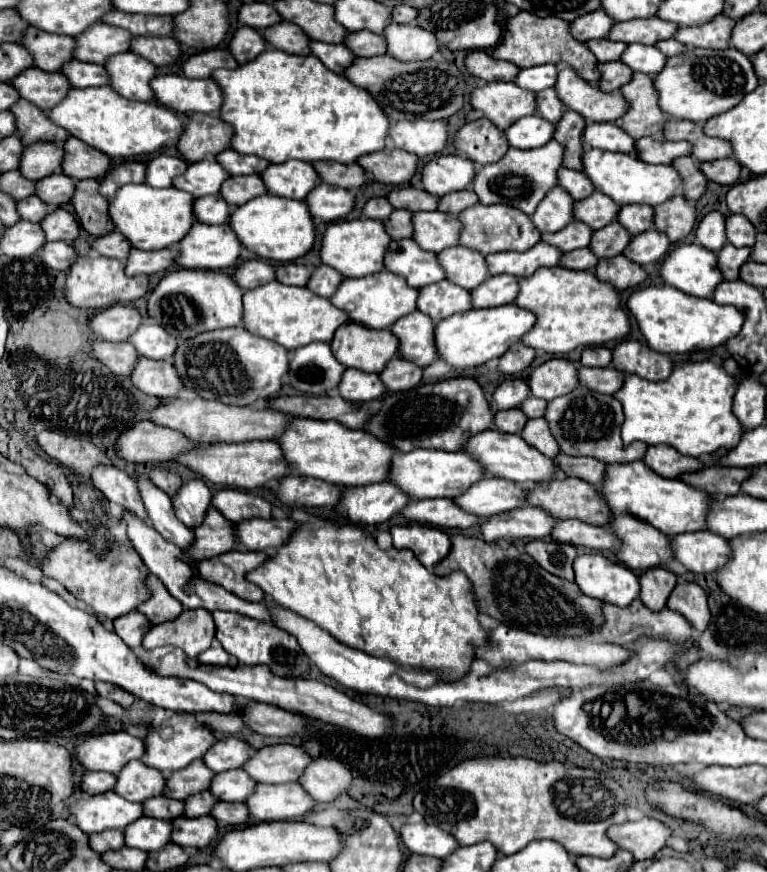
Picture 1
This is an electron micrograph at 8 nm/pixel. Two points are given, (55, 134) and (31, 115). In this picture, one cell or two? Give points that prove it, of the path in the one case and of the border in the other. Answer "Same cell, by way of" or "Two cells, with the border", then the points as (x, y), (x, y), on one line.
Same cell, by way of (43, 122)

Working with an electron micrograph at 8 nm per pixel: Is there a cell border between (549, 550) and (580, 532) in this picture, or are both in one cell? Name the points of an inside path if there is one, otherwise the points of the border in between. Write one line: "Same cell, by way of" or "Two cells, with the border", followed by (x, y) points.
Two cells, with the border (549, 539), (557, 541), (558, 543), (567, 543), (568, 545), (574, 545), (574, 547), (577, 547), (581, 550)

